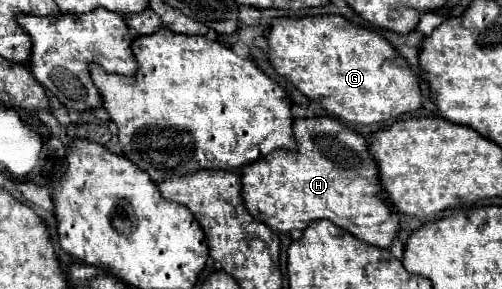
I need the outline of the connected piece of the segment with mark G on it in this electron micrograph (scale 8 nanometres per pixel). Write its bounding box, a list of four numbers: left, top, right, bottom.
[268,16,422,124]

